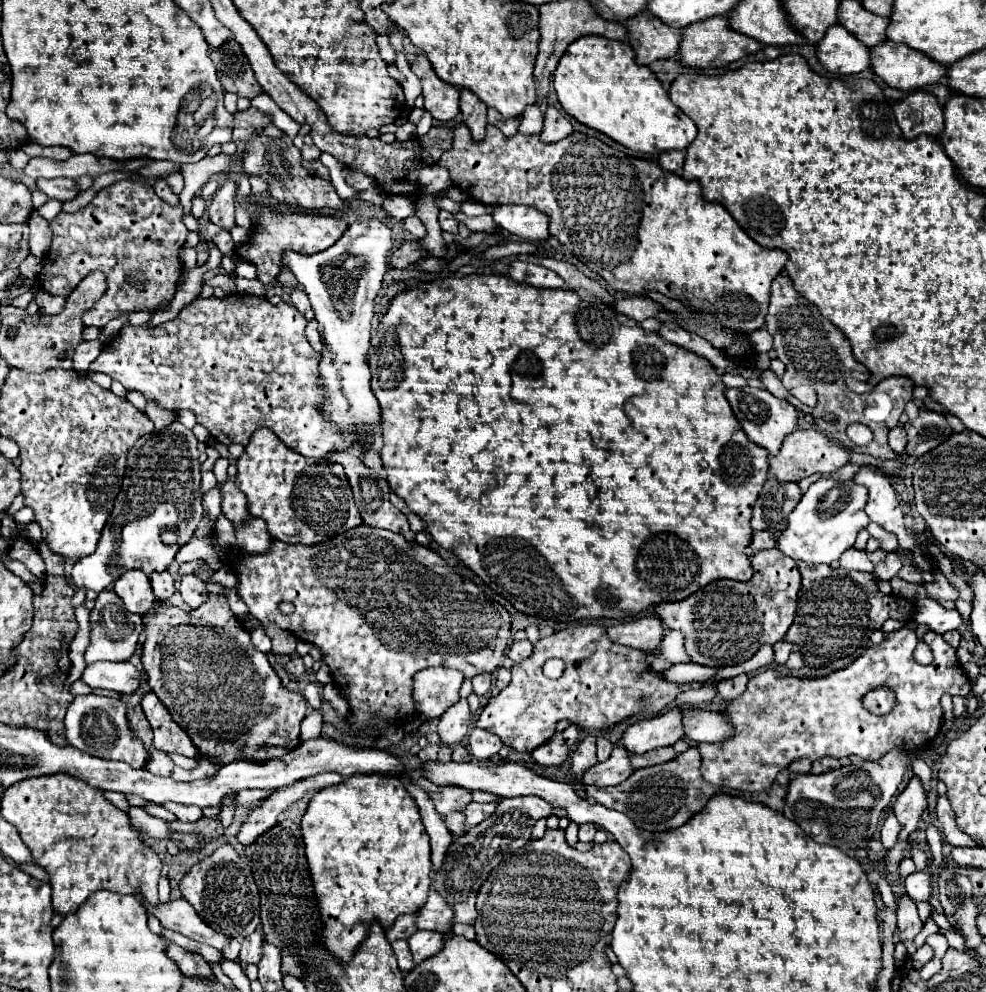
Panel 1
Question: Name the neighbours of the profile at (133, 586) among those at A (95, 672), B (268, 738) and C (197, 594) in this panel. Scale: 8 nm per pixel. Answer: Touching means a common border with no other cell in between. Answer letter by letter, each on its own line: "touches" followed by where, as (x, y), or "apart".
A: apart
B: touches (149, 608)
C: apart

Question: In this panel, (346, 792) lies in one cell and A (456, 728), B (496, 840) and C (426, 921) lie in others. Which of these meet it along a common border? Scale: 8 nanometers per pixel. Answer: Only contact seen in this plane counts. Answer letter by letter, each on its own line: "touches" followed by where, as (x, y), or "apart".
A: apart
B: touches (431, 879)
C: touches (424, 901)

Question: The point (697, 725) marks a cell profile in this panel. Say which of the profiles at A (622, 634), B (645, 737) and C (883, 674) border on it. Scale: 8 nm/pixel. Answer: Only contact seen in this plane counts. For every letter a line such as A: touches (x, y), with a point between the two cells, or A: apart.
A: apart
B: touches (681, 722)
C: touches (720, 740)

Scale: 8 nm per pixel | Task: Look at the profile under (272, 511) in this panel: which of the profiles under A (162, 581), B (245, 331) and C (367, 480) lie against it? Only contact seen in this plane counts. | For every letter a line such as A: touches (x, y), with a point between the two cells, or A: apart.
A: apart
B: touches (284, 443)
C: touches (342, 466)

